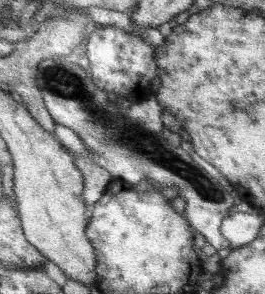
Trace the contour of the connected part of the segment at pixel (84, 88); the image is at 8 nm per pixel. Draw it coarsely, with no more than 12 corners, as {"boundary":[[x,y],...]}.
{"boundary":[[75,60],[42,66],[44,105],[128,186],[178,187],[218,251],[234,197],[166,140],[152,95],[121,113]]}

